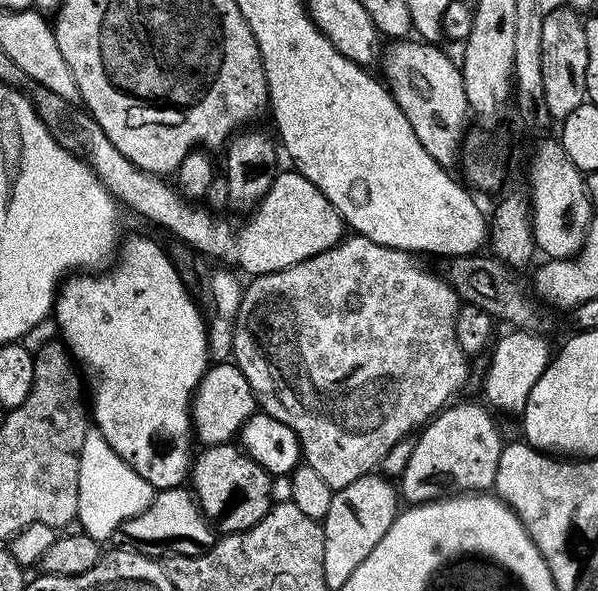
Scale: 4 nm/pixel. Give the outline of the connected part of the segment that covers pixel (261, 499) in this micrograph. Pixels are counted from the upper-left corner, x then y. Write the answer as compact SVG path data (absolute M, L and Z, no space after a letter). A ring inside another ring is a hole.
M233 442L202 447L197 452L189 478L194 497L207 519L216 521L217 530L228 535L256 525L270 512L271 480L271 475L247 451Z

